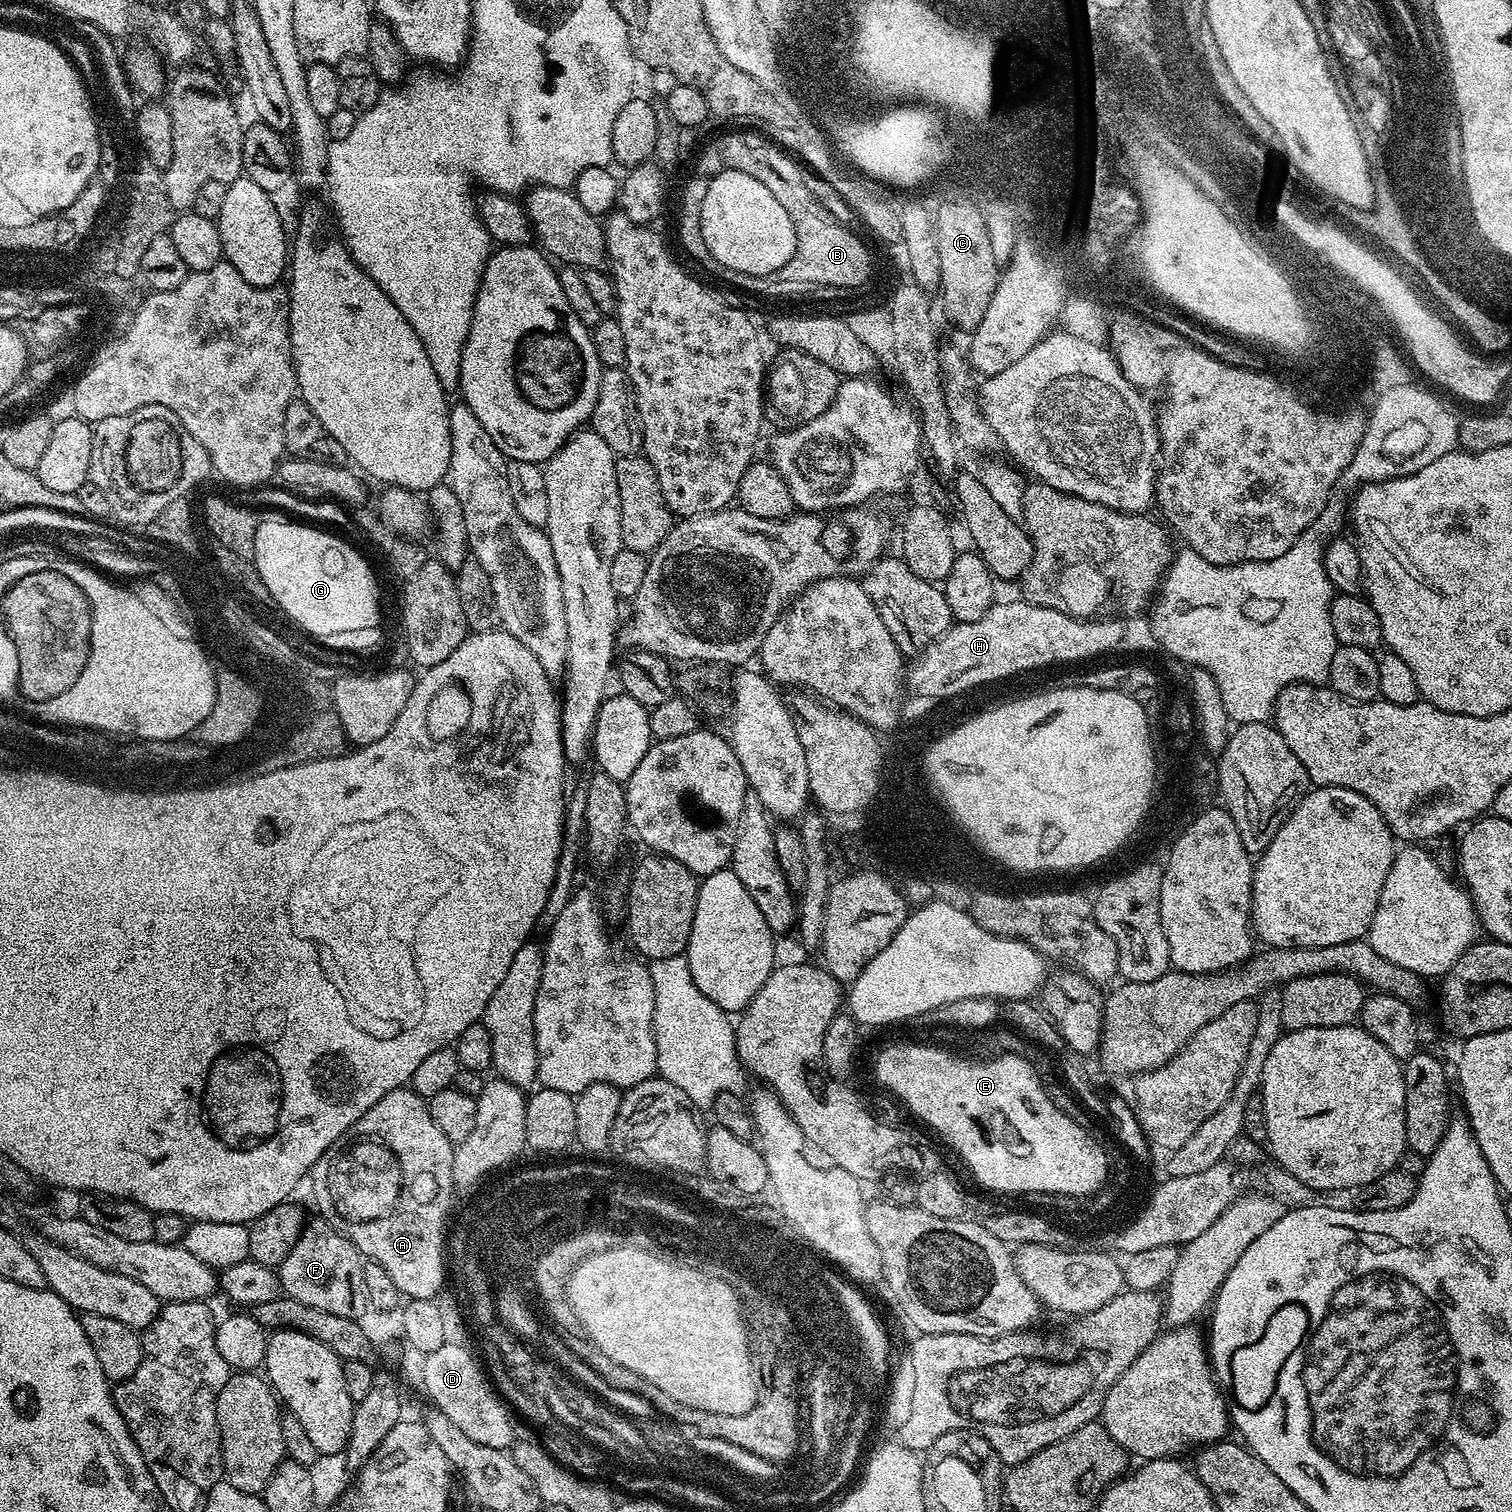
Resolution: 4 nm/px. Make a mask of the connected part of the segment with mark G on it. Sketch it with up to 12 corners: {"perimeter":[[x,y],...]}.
{"perimeter":[[258,528],[258,570],[316,632],[376,620],[376,588],[347,539]]}

